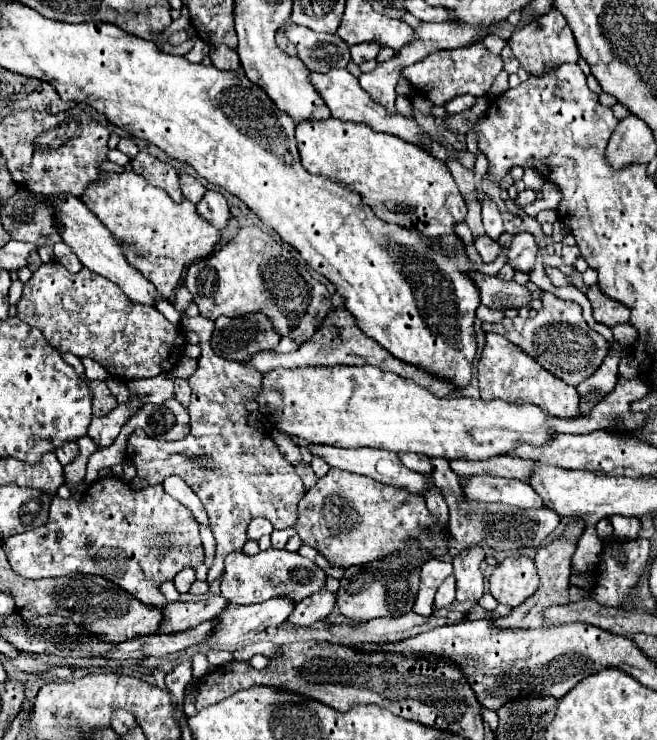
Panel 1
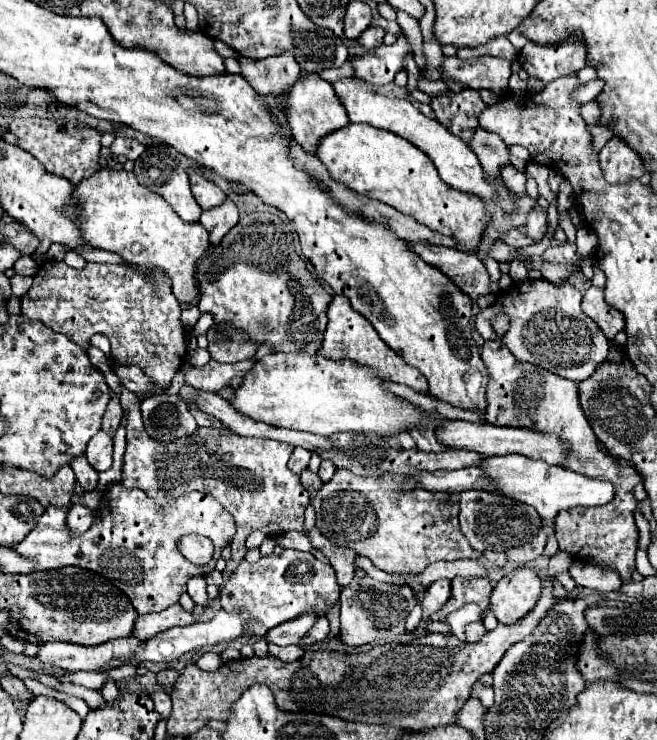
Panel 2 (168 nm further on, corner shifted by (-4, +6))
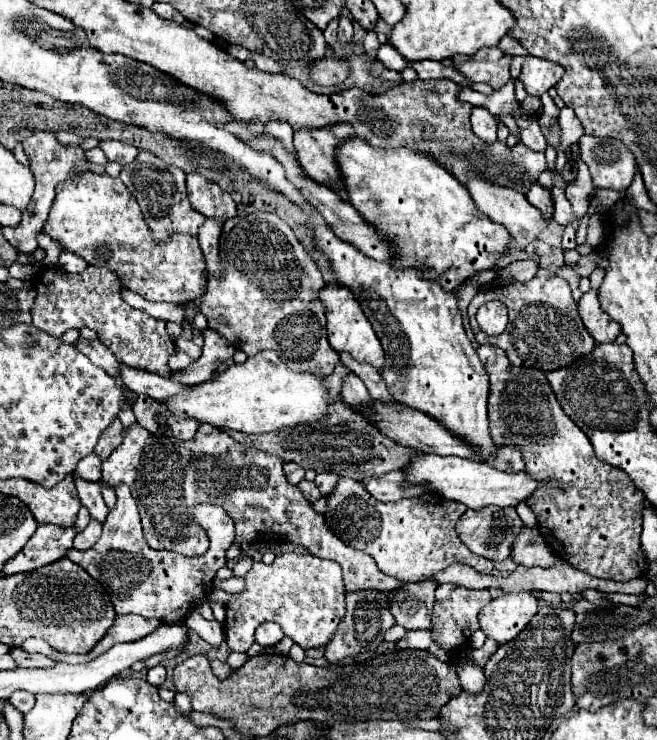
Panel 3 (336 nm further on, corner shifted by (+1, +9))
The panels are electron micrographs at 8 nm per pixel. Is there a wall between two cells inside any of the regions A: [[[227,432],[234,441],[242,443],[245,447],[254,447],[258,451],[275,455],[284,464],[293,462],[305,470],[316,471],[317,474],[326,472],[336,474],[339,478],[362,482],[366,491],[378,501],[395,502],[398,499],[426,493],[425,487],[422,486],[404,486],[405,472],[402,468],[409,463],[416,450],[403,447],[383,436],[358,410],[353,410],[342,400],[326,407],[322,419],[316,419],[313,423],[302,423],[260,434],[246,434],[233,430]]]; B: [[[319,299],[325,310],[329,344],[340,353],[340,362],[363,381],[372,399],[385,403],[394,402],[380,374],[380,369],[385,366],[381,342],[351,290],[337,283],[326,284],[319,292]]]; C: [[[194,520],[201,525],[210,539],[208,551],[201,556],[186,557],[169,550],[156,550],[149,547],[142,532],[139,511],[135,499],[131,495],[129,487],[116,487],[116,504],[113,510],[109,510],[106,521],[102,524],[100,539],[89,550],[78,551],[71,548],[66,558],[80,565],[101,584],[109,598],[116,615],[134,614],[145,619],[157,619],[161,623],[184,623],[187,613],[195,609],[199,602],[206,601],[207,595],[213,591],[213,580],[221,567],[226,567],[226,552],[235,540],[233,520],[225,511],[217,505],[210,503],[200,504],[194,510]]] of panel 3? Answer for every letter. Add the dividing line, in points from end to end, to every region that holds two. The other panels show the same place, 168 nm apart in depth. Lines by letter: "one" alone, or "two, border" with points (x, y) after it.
A: two, border (401, 470), (390, 470), (383, 474), (366, 477), (362, 481)
B: two, border (340, 353), (343, 351), (348, 353), (358, 361), (368, 362), (379, 370)
C: one

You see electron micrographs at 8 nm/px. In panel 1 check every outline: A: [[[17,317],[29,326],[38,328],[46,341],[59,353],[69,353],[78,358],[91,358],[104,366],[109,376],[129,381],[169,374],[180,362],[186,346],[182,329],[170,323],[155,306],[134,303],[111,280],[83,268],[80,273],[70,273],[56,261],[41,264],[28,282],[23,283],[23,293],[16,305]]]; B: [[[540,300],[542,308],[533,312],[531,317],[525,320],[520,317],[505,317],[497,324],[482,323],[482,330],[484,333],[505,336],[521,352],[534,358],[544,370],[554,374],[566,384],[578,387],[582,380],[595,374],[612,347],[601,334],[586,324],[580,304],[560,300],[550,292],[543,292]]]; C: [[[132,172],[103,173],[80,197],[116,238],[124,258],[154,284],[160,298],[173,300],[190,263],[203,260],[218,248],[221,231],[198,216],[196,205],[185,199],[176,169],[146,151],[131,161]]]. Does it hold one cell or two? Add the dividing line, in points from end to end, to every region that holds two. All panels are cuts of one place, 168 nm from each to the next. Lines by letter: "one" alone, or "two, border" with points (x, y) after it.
A: one
B: one
C: two, border (132, 171), (135, 171), (148, 182), (159, 187), (173, 201), (180, 202), (184, 199)

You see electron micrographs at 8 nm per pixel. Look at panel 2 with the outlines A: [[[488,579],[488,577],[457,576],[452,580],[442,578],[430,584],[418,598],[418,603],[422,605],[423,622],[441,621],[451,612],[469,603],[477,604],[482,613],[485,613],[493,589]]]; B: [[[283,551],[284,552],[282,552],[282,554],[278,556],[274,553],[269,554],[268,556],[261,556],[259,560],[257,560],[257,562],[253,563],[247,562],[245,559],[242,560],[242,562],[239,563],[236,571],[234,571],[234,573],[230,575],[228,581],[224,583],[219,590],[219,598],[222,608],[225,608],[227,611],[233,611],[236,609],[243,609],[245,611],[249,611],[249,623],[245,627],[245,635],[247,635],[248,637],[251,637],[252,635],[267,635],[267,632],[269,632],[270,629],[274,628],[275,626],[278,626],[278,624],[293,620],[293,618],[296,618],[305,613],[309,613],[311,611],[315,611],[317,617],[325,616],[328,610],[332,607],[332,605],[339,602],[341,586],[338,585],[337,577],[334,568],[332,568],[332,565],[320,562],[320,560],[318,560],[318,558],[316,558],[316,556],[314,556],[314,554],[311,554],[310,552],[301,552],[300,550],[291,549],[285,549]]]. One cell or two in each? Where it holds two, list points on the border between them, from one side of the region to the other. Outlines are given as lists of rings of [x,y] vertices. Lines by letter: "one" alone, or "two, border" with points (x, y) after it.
A: two, border (451, 580), (449, 599), (429, 619)
B: one

